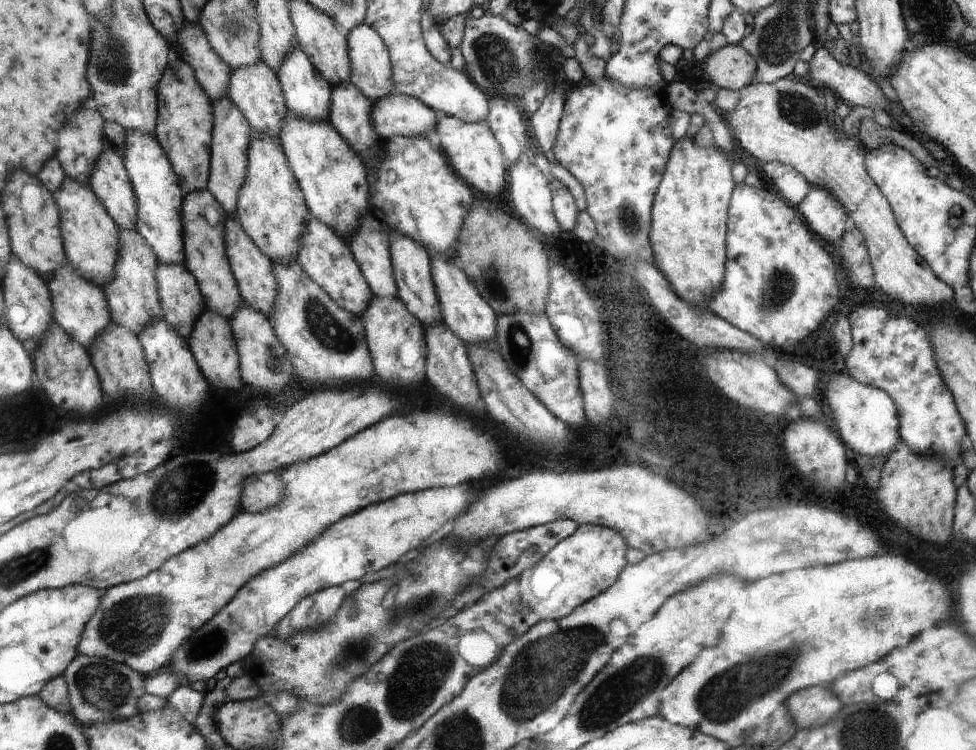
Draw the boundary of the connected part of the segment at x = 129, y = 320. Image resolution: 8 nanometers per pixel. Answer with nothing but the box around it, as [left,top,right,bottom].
[105,230,166,337]

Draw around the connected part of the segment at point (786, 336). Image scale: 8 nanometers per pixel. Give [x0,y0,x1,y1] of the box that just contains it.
[706,182,838,346]

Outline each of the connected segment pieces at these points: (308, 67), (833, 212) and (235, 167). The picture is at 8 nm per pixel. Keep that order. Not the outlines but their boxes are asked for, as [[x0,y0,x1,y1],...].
[[276,50,333,120],[798,186,846,250],[209,97,251,217]]

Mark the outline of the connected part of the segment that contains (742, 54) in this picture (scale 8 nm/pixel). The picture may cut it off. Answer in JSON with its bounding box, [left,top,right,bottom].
[705,44,757,91]

